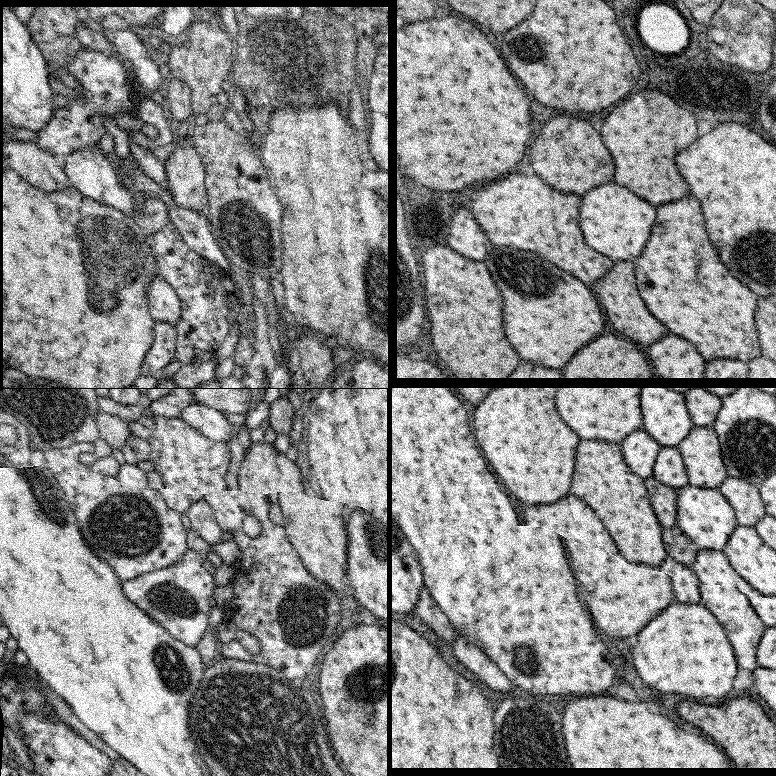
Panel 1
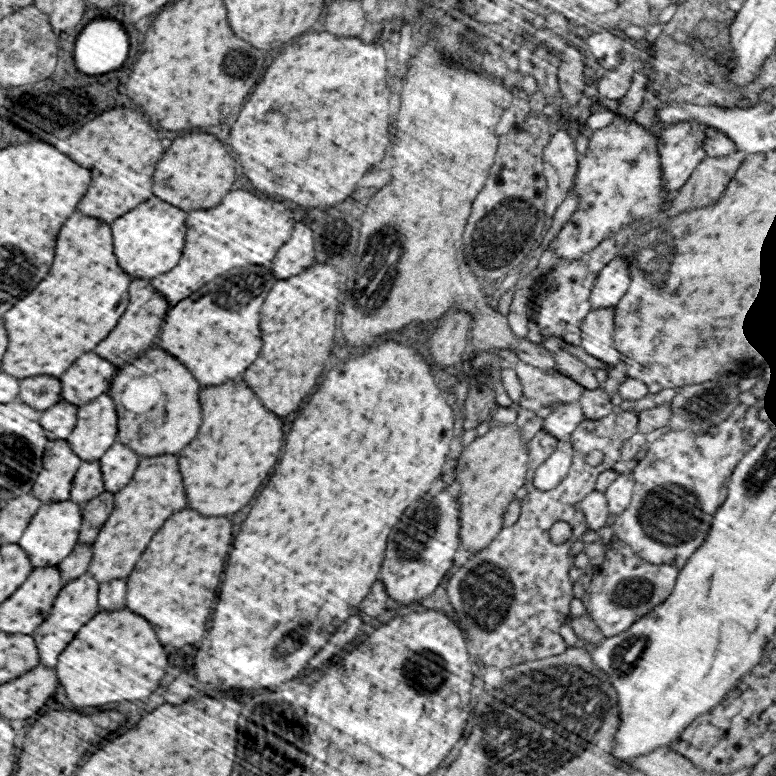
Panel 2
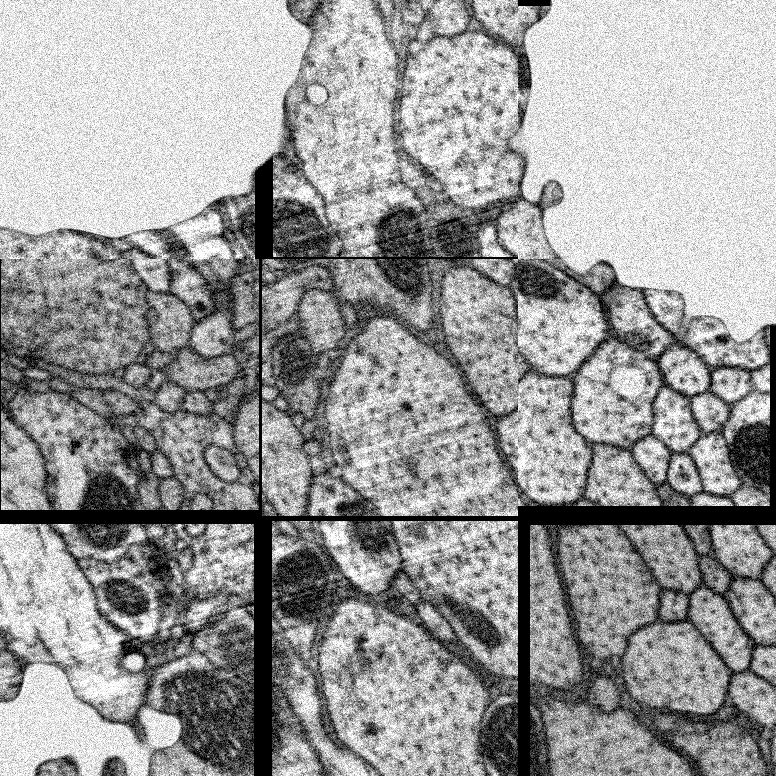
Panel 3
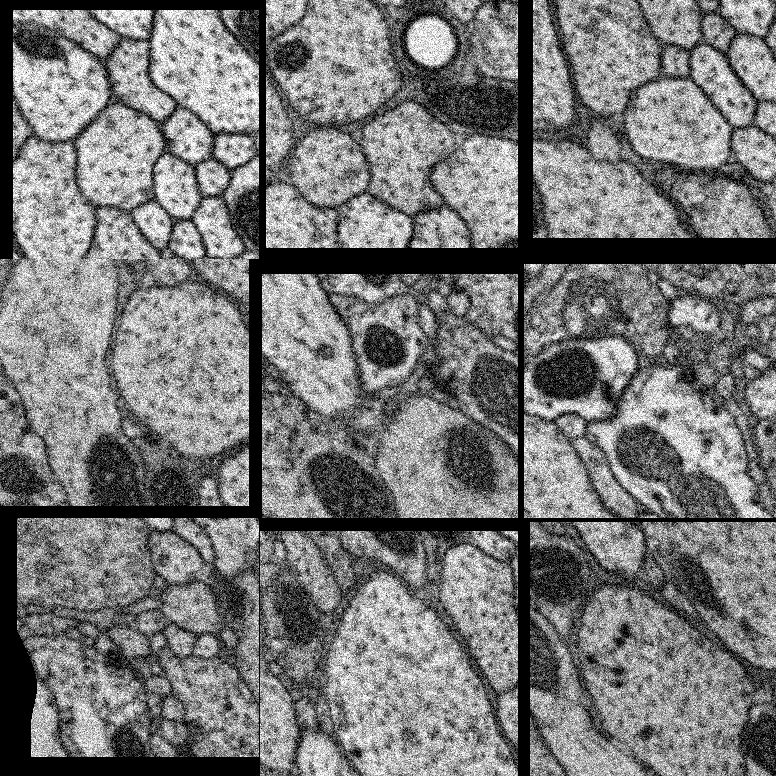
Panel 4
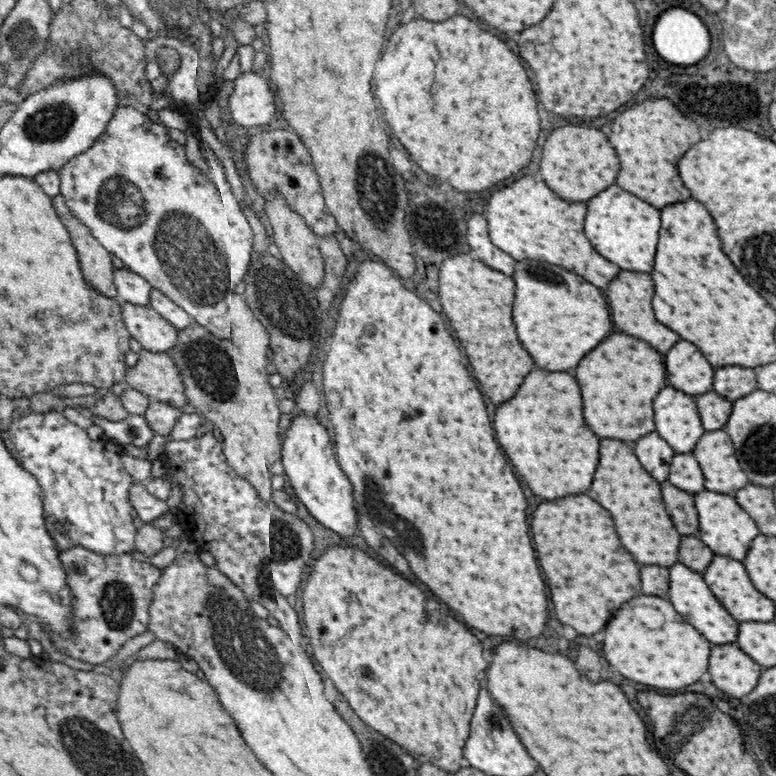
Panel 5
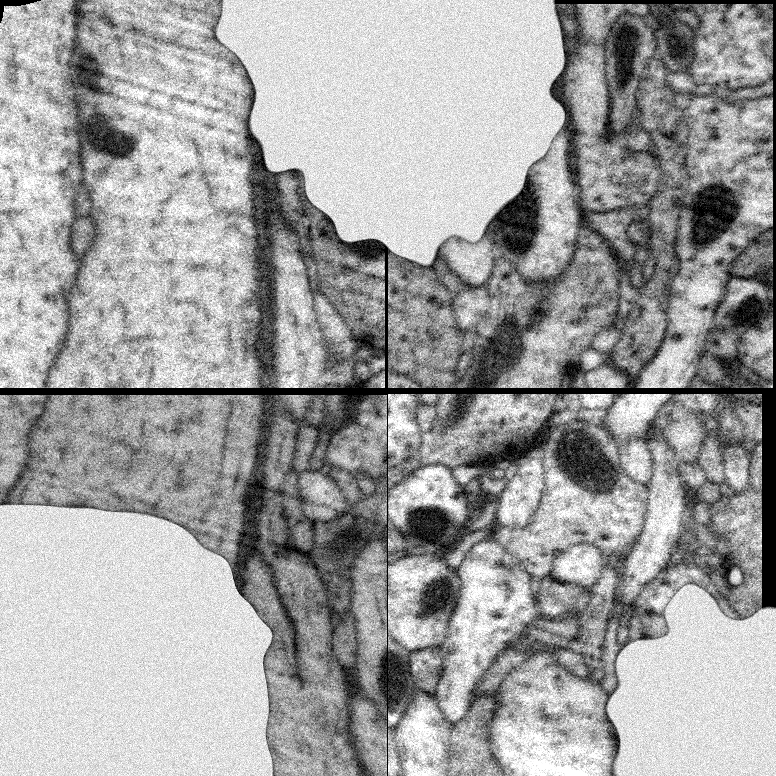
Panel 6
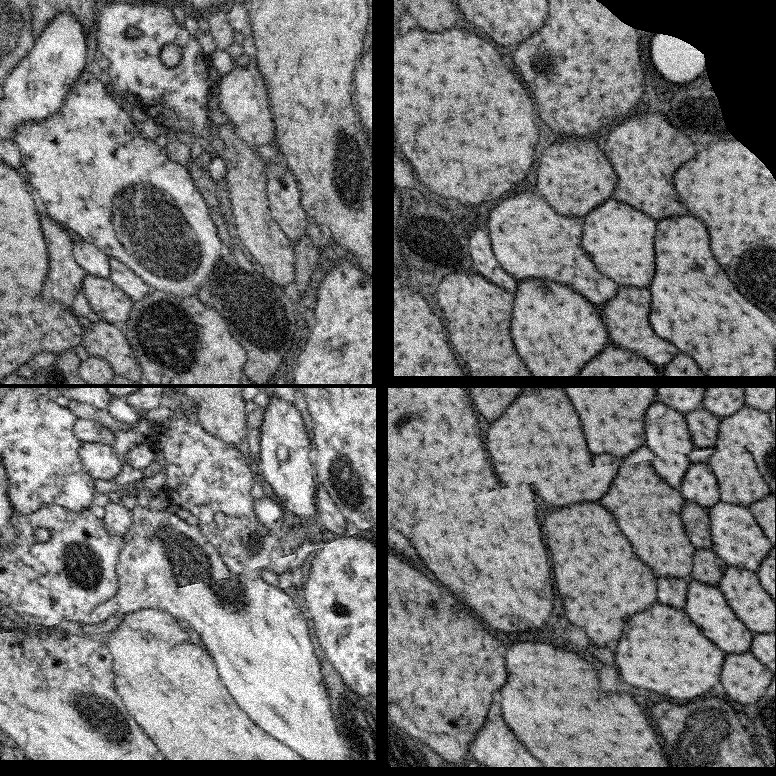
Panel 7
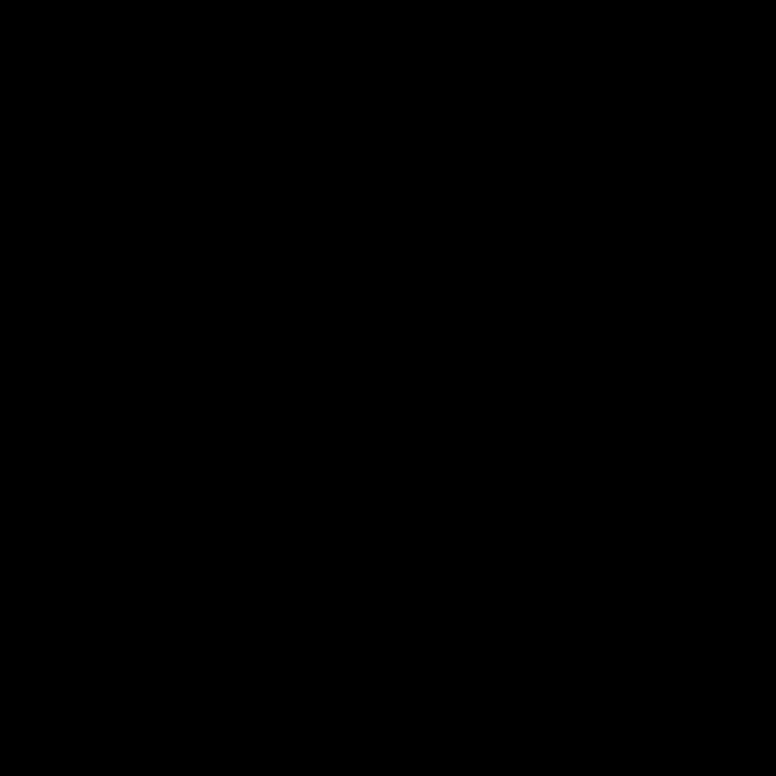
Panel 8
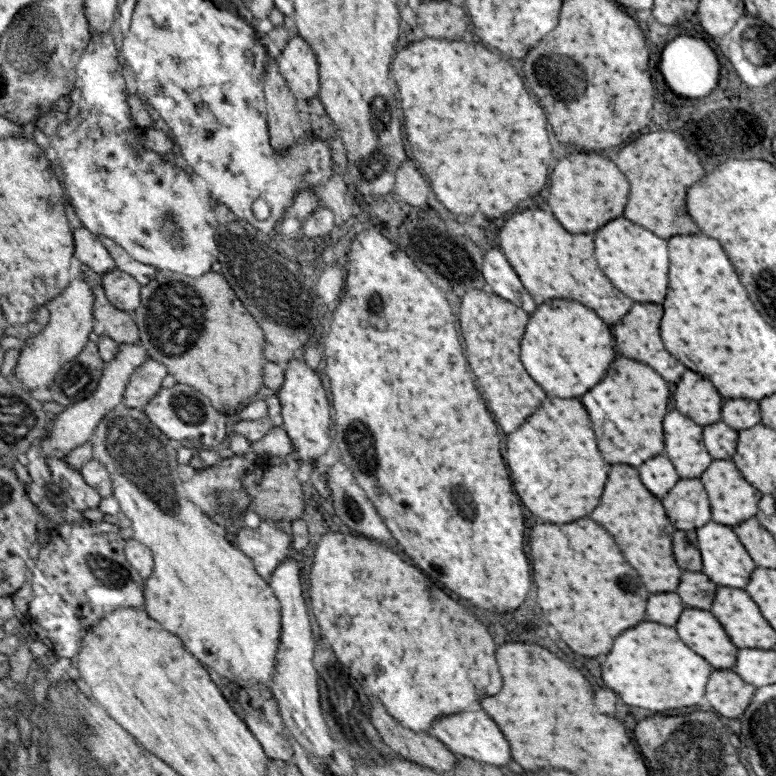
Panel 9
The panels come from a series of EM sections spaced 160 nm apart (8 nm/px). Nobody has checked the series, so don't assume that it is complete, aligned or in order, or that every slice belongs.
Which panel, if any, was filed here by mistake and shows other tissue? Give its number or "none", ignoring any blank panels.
6

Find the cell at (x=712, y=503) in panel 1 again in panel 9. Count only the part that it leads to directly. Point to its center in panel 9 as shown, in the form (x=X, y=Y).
(x=724, y=559)

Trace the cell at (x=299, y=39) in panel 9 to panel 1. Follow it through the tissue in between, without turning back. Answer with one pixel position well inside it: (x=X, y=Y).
(x=186, y=170)

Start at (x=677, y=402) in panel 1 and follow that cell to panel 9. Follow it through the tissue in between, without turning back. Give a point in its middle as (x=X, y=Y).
(x=683, y=439)

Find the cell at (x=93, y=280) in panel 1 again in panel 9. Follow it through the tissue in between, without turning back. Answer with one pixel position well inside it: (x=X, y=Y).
(x=29, y=244)

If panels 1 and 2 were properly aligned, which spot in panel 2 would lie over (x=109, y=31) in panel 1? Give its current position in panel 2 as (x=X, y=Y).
(x=649, y=29)

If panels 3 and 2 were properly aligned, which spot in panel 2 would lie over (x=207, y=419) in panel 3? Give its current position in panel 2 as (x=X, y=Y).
(x=569, y=427)

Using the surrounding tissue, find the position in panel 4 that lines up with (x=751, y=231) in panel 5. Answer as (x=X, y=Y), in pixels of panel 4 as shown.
(x=503, y=240)

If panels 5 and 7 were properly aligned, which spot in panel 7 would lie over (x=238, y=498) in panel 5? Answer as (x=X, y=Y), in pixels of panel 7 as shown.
(x=208, y=465)

